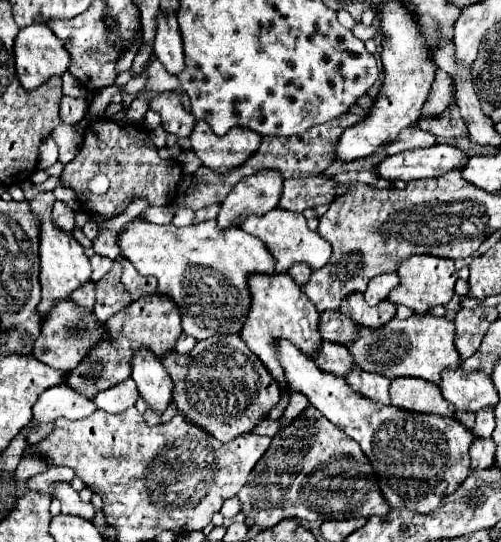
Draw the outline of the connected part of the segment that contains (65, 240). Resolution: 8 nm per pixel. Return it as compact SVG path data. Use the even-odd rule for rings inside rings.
M46 191L46 193L38 193L30 205L32 205L32 213L40 217L40 285L42 285L42 301L38 305L38 317L44 319L46 313L50 313L52 305L56 305L56 301L68 299L72 295L72 291L76 291L78 287L82 287L84 283L90 281L92 269L90 269L90 261L84 255L84 247L68 233L54 229L52 227L52 205L54 205L54 193Z

